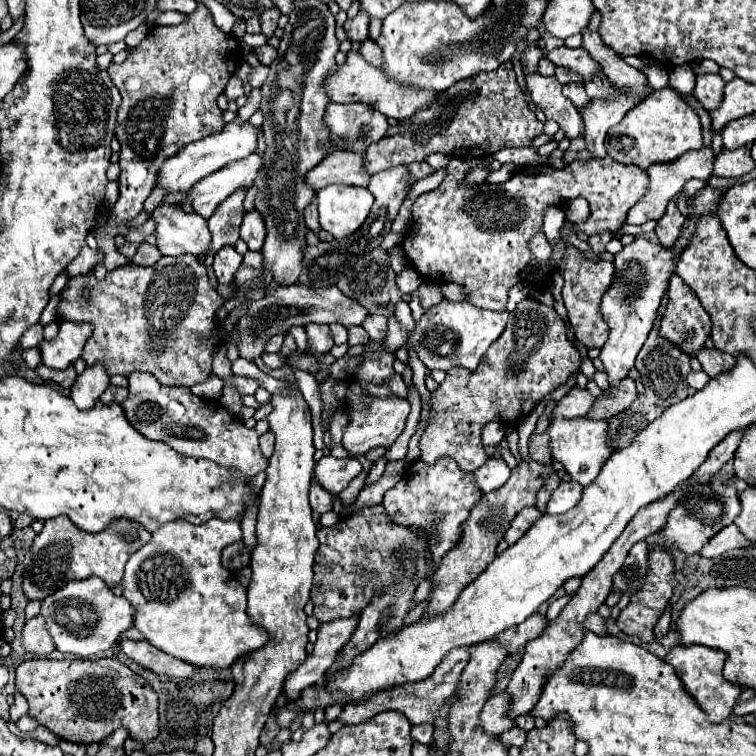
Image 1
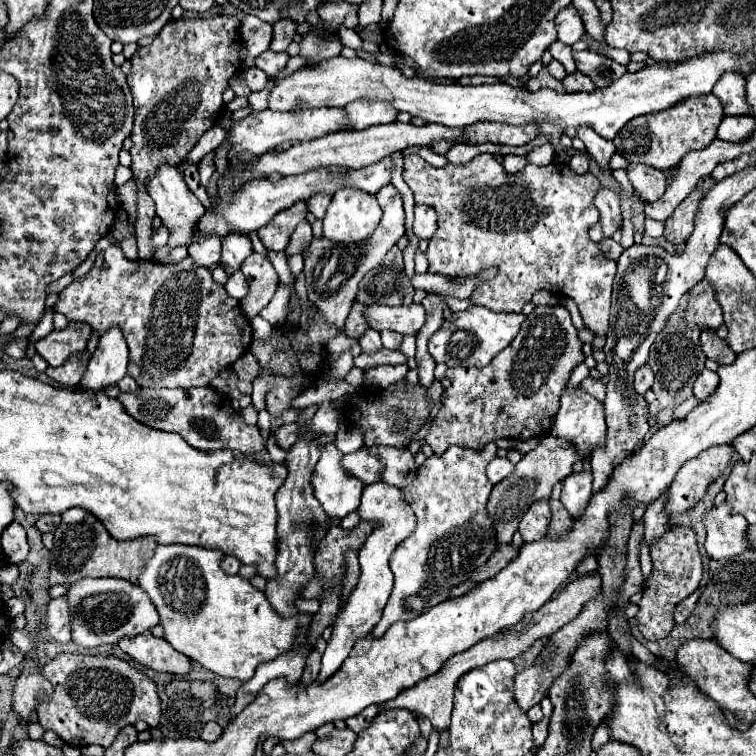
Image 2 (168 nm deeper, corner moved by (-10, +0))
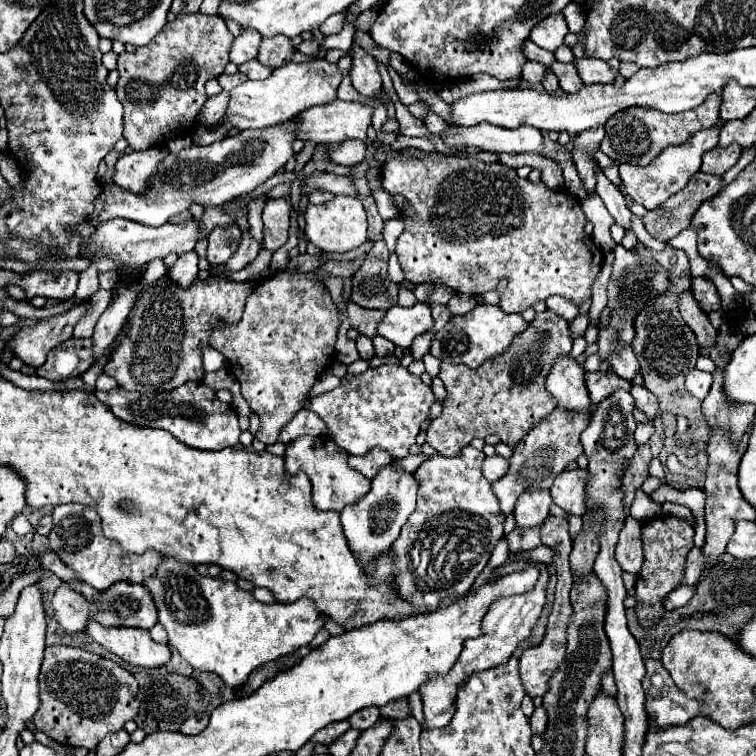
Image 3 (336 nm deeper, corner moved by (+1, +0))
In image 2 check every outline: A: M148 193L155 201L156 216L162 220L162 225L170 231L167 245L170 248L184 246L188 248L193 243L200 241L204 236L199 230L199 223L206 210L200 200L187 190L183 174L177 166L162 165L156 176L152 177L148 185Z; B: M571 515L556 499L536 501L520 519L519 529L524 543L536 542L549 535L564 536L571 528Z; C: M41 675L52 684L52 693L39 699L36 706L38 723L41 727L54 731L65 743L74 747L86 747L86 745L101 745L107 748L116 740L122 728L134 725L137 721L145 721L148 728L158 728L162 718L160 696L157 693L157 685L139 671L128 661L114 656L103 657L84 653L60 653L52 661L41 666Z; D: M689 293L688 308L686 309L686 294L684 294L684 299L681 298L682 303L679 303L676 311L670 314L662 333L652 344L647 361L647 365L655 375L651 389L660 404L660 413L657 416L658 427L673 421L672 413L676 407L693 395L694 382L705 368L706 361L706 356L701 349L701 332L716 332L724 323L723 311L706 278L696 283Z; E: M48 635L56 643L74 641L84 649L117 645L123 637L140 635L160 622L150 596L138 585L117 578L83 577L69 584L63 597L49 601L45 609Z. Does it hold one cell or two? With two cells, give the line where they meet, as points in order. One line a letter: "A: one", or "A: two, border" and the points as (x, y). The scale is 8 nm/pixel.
A: one
B: two, border (549, 499), (550, 519), (547, 534)
C: one
D: two, border (686, 309), (683, 312), (682, 320), (688, 326), (696, 327), (701, 331)
E: two, border (64, 596), (68, 612), (72, 616), (70, 621), (71, 639)

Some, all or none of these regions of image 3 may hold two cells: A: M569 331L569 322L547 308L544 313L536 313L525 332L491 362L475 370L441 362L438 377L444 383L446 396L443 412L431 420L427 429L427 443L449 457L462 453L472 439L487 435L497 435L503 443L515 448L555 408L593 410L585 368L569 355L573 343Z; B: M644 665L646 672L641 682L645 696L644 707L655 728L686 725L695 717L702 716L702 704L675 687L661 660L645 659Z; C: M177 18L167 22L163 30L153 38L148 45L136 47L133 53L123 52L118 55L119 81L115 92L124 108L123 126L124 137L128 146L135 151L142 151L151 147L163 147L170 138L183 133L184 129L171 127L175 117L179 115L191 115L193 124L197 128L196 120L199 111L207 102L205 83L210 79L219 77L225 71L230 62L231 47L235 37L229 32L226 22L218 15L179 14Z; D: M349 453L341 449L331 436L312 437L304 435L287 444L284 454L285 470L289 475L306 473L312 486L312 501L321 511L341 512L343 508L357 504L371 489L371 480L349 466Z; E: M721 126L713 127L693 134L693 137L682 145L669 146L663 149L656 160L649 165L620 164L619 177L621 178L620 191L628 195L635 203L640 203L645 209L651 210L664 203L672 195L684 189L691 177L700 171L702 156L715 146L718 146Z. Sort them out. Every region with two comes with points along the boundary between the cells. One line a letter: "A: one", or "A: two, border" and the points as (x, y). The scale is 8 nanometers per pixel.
A: two, border (568, 355), (558, 356), (552, 362), (544, 380), (546, 390), (556, 401), (556, 407)
B: one
C: one
D: one
E: one

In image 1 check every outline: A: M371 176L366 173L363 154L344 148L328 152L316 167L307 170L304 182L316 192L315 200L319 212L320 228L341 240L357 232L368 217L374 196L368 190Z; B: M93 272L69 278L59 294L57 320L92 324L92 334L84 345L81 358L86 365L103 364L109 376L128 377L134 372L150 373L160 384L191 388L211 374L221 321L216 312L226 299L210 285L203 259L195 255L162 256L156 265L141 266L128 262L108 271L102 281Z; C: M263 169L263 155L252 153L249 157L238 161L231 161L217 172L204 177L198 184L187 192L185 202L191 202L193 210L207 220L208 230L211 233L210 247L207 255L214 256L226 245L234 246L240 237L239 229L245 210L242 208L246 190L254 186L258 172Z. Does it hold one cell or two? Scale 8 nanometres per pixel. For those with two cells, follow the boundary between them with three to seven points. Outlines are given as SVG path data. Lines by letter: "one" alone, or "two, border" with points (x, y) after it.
A: two, border (366, 188), (363, 186), (330, 183), (316, 192)
B: one
C: two, border (245, 190), (236, 190), (206, 219)

